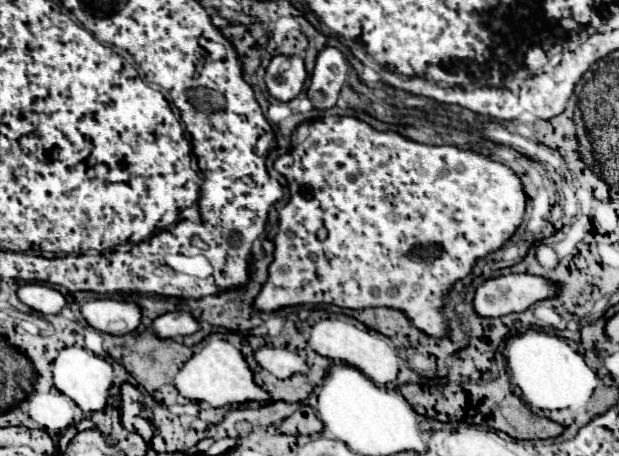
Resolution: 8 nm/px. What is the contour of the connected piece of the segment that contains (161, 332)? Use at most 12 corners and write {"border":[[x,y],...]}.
{"border":[[184,311],[154,321],[158,337],[192,335],[202,323]]}

